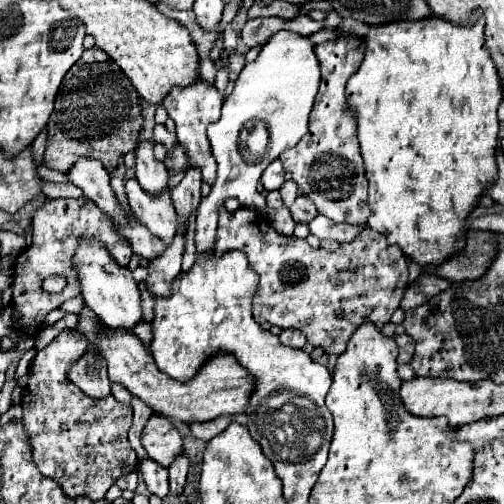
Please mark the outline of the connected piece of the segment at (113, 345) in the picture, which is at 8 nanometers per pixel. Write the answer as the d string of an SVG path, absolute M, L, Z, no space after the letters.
M102 327L96 333L96 349L98 355L108 363L108 377L114 383L124 385L134 397L142 399L152 411L178 419L184 423L204 423L212 421L220 415L236 415L244 413L248 401L254 393L254 377L238 363L238 359L226 351L220 351L206 359L206 363L198 369L198 373L190 381L176 381L166 377L150 355L150 349L128 329L110 329Z

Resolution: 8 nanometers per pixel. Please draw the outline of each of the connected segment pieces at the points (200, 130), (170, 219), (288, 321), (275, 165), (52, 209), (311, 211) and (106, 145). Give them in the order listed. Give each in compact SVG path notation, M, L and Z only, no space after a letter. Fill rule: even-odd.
M196 77L186 87L174 87L162 99L162 105L168 111L168 117L174 119L174 123L176 123L176 137L184 145L188 161L202 169L202 179L206 183L210 183L210 185L214 183L214 177L216 177L216 161L214 161L214 157L210 153L210 143L206 141L206 127L220 119L222 103L224 103L224 95L216 89L214 83L210 83L210 81L202 79L202 77Z
M126 179L124 187L128 195L128 205L132 213L138 217L138 221L146 225L152 235L160 237L170 245L176 233L176 211L170 193L164 191L160 195L150 195L140 187L136 179Z
M222 207L222 213L218 217L218 229L216 229L216 245L214 251L222 253L228 249L240 249L248 255L250 267L260 277L260 287L252 301L252 315L258 323L270 321L278 327L294 327L300 329L308 343L314 347L326 349L326 353L340 355L346 349L346 341L350 339L350 333L362 323L364 317L372 319L372 323L380 329L386 321L390 321L392 313L398 309L402 295L408 285L408 267L406 257L402 255L398 245L390 245L388 239L382 233L372 231L366 227L352 243L342 243L336 251L324 251L314 249L306 243L306 239L298 237L286 237L280 235L274 227L270 227L264 217L258 213L240 207L236 213L228 213Z
M276 159L264 169L262 185L266 191L272 191L272 189L280 189L282 183L284 183L284 167L282 167L282 161Z
M86 197L46 199L46 203L42 207L38 207L36 213L32 215L32 245L18 257L18 261L14 265L12 303L16 307L14 323L20 325L20 327L16 327L18 333L24 333L24 335L36 333L40 329L40 325L44 323L46 313L50 313L52 309L58 309L64 301L80 295L76 273L72 267L72 255L74 255L78 237L94 237L94 239L102 241L110 249L110 255L120 265L128 265L128 261L132 257L130 243L124 241L122 235L118 235L118 229L114 227L112 219L102 209L98 209L98 205L94 201L90 201ZM50 275L66 277L68 283L60 295L54 295L54 293L48 293L42 289L42 281Z
M302 193L296 197L294 205L290 207L290 213L292 213L294 221L302 221L302 223L310 223L318 215L316 205L310 201L310 197L306 197Z
M114 61L76 63L60 87L48 121L44 165L66 173L78 157L94 157L112 171L118 165L118 157L132 151L134 137L140 133L142 115L136 103L136 89L132 87L130 91L128 77L118 69L118 65L114 65Z

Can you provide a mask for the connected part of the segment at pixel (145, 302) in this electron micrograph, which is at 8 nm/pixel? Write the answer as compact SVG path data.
M144 281L138 283L138 289L140 289L140 295L142 295L142 313L144 313L144 319L152 321L152 317L154 317L154 301L150 297L150 291L148 291Z

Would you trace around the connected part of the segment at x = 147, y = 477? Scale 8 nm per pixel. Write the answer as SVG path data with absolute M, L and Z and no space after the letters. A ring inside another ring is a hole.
M146 457L146 459L140 459L138 469L144 475L144 483L150 493L154 493L158 497L164 497L168 493L168 471L162 465L158 465L156 461Z

